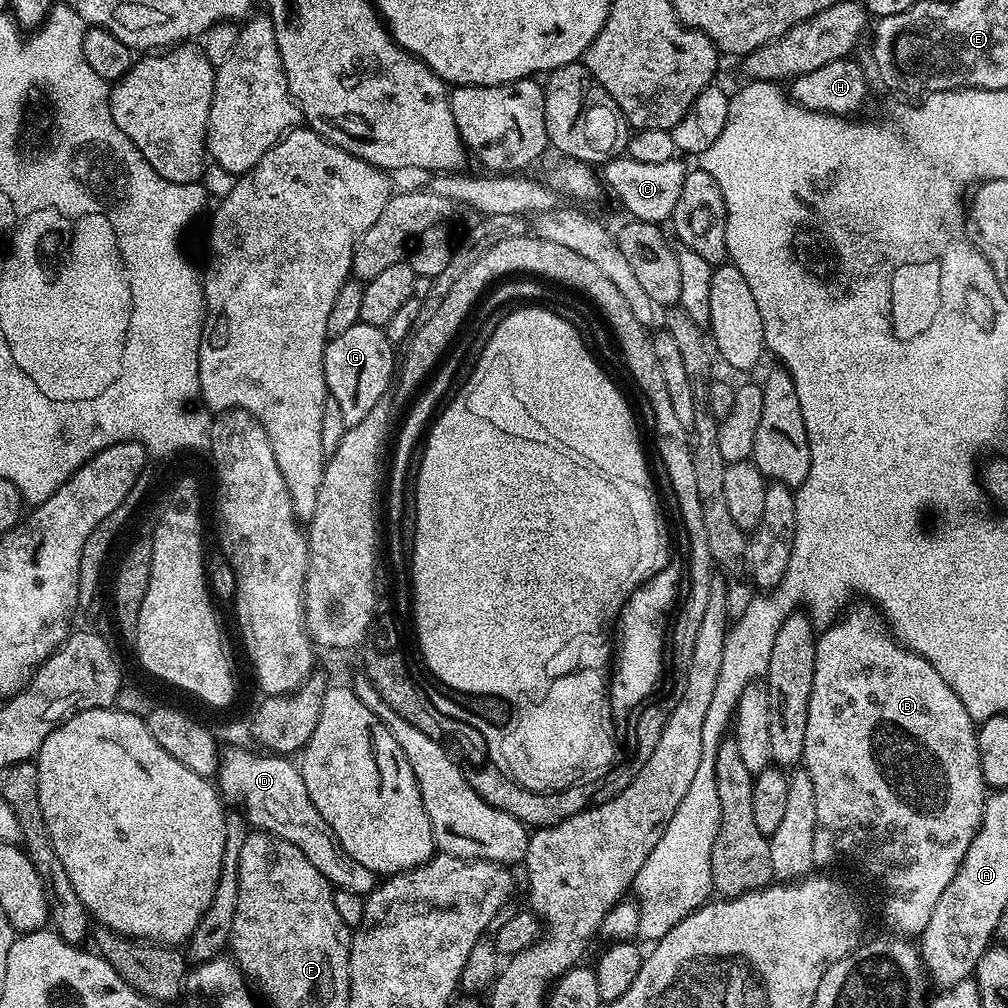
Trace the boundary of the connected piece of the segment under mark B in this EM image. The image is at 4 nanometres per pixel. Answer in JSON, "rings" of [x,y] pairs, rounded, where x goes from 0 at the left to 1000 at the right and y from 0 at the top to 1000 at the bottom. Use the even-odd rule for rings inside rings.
{"rings":[[[846,598],[832,614],[820,620],[811,630],[808,681],[804,685],[804,700],[800,708],[796,753],[797,765],[802,767],[804,776],[808,776],[810,797],[808,858],[825,857],[828,853],[845,853],[847,860],[857,860],[858,867],[873,880],[873,889],[877,892],[877,898],[873,901],[874,907],[877,908],[877,917],[885,924],[882,926],[890,930],[909,931],[919,923],[919,915],[923,915],[923,907],[927,907],[927,899],[931,899],[931,891],[935,891],[938,879],[942,879],[946,867],[950,867],[950,859],[954,851],[958,851],[958,843],[962,843],[962,835],[968,824],[972,822],[978,779],[974,772],[974,760],[970,756],[969,721],[969,715],[964,714],[962,708],[958,708],[958,700],[954,700],[950,688],[946,688],[946,685],[942,685],[942,681],[935,677],[935,669],[931,669],[931,665],[927,665],[927,661],[919,657],[919,653],[898,643],[882,626],[874,608],[864,598]]]}

